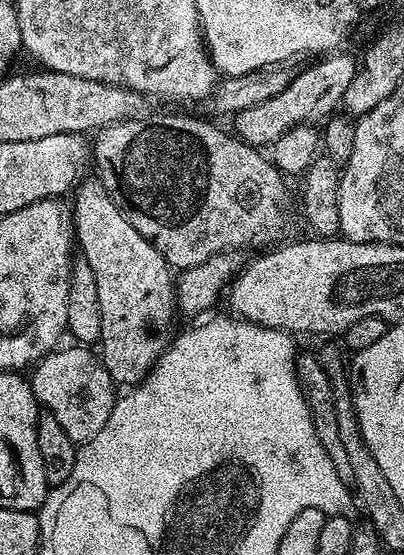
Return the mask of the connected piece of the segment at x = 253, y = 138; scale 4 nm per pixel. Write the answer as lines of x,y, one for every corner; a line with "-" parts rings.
332,51
312,60
315,62
308,69
296,72
279,95
273,95
273,99
265,99
265,103
257,103
257,107
249,107
234,114
234,132
239,140
246,145
269,147
293,127
319,123
332,116
342,106
343,96
345,91
349,91
349,83
353,83
357,68
356,58
343,52

